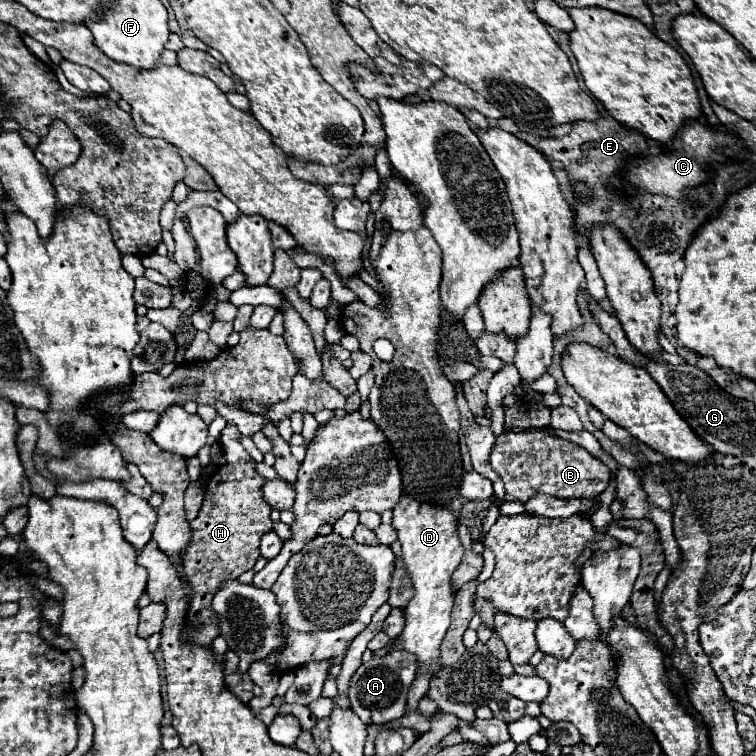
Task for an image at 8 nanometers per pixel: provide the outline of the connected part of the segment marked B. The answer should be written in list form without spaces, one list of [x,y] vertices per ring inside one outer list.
[[[545,429],[501,433],[493,445],[489,463],[505,483],[505,501],[525,503],[525,499],[539,493],[563,499],[589,497],[601,495],[609,485],[609,467],[603,461],[595,459],[571,441],[547,435]]]

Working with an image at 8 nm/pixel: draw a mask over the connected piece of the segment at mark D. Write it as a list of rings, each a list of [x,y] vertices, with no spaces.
[[[403,495],[393,507],[393,527],[399,531],[405,569],[415,587],[415,597],[405,607],[405,629],[401,637],[395,639],[395,649],[415,653],[419,663],[437,671],[435,663],[439,659],[439,645],[449,629],[449,613],[453,607],[451,575],[463,559],[463,545],[457,535],[457,517],[443,507]]]

